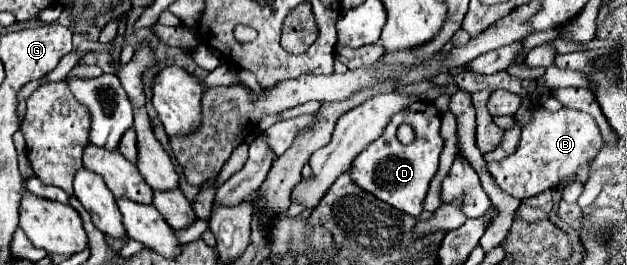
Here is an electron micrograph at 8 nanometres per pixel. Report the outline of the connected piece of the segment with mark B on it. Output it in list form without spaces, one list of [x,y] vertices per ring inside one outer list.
[[[536,106],[536,110],[534,110],[534,120],[532,120],[528,126],[522,128],[522,142],[518,144],[516,152],[504,160],[504,162],[512,162],[512,168],[508,168],[508,166],[504,164],[504,168],[506,168],[508,174],[502,174],[502,160],[500,160],[500,162],[490,162],[490,164],[488,164],[488,172],[494,176],[496,184],[498,184],[504,192],[506,192],[506,190],[514,190],[516,186],[526,186],[526,188],[532,186],[532,192],[540,194],[540,192],[544,192],[544,190],[548,190],[548,188],[550,188],[550,190],[556,188],[564,178],[574,176],[580,166],[588,164],[588,162],[600,152],[602,144],[604,144],[604,142],[602,142],[602,138],[600,138],[600,130],[598,130],[594,118],[590,118],[588,114],[582,114],[582,112],[570,110],[570,108],[562,108],[562,110],[558,110],[558,112],[546,112],[546,108]]]

